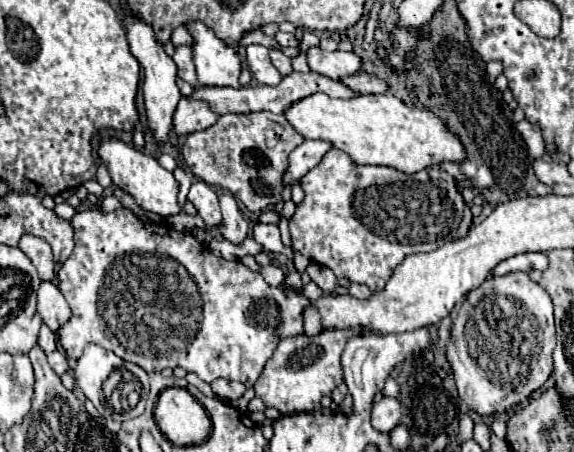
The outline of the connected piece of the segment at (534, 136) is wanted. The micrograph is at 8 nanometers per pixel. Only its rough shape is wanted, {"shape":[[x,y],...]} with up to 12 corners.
{"shape":[[516,124],[532,158],[544,156],[544,138],[538,126]]}

